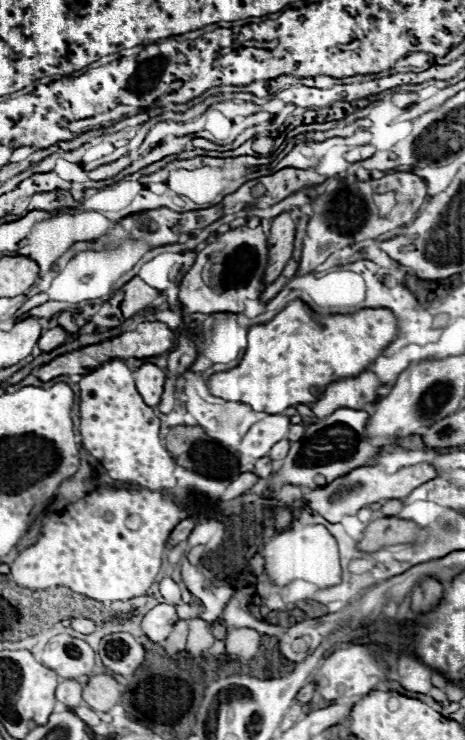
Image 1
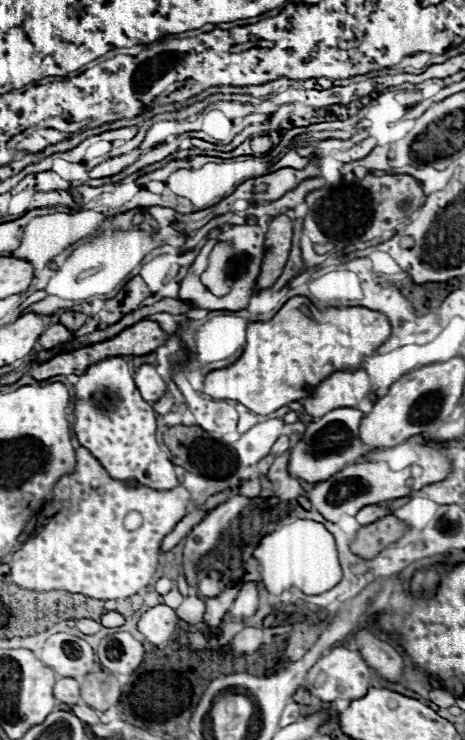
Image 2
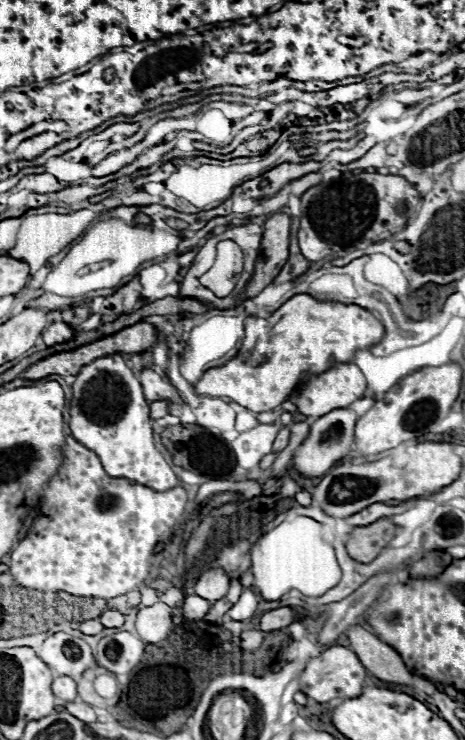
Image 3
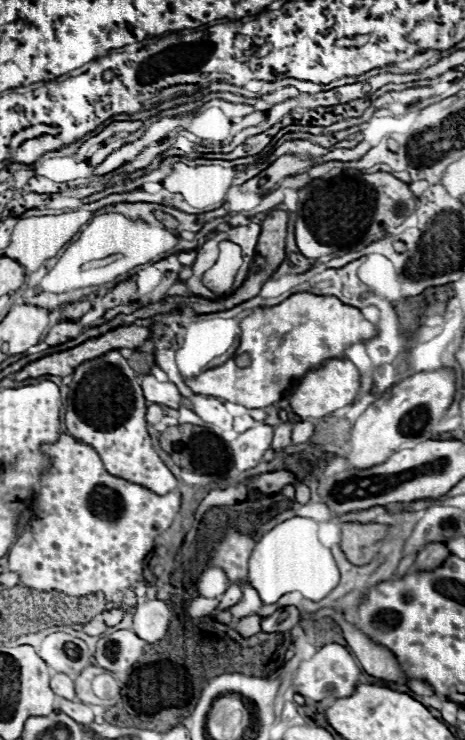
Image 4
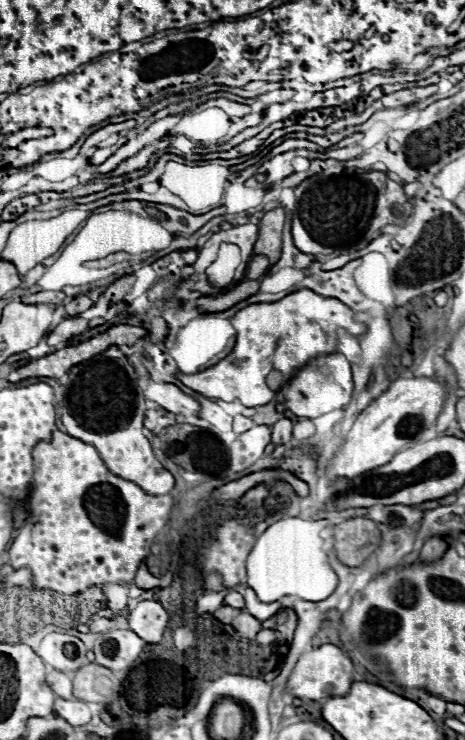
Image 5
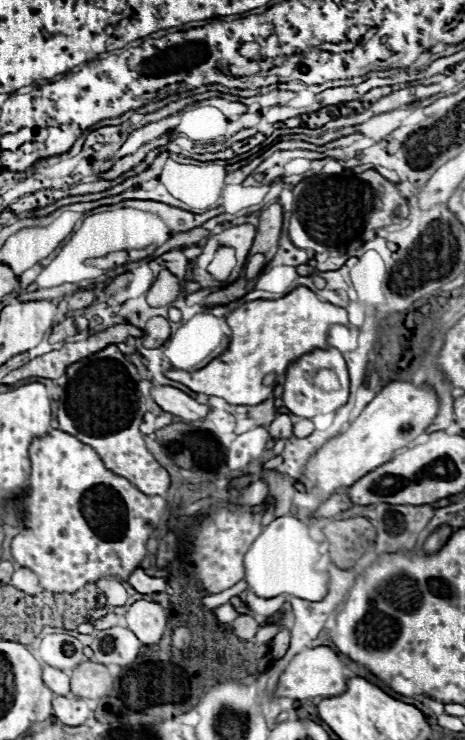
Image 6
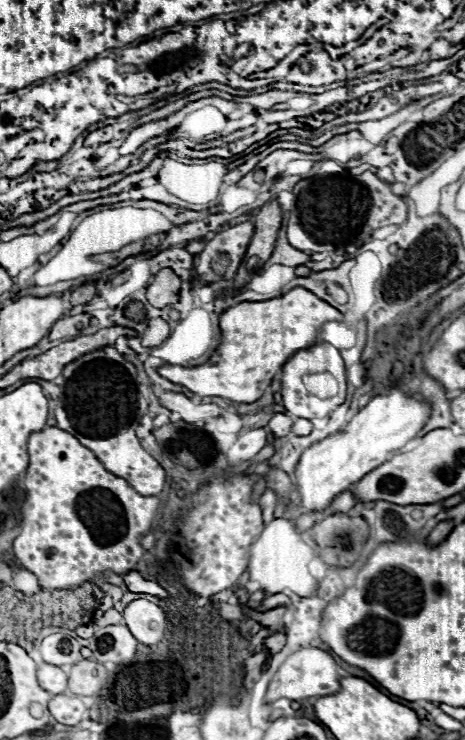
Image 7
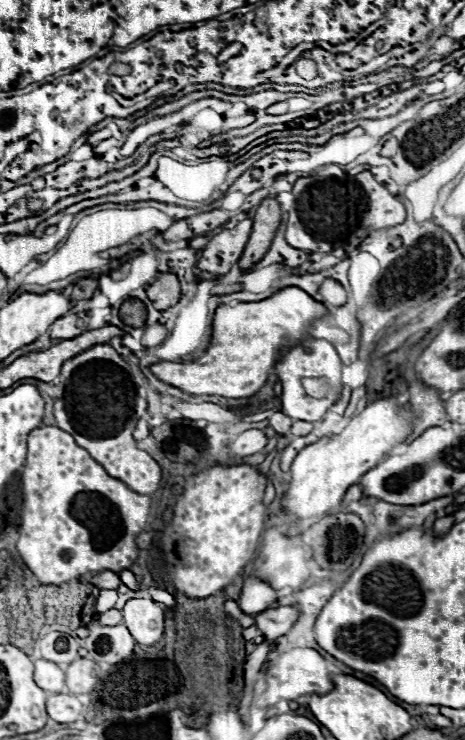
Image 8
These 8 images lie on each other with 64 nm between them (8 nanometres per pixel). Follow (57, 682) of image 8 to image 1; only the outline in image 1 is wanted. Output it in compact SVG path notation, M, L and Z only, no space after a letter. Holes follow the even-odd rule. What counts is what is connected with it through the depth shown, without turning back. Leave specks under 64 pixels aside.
M60 680L56 688L56 700L66 704L68 708L74 708L82 702L82 686L76 680Z

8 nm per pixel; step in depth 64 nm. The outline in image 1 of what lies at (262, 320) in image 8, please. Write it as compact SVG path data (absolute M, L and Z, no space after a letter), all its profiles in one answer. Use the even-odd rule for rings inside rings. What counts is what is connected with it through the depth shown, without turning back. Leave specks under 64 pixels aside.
M292 300L270 322L248 328L248 348L240 364L226 372L216 372L208 378L208 390L222 400L248 404L256 412L280 414L296 404L312 404L324 388L338 378L352 378L364 372L396 336L396 318L384 308L362 308L354 314L316 314L306 302Z

